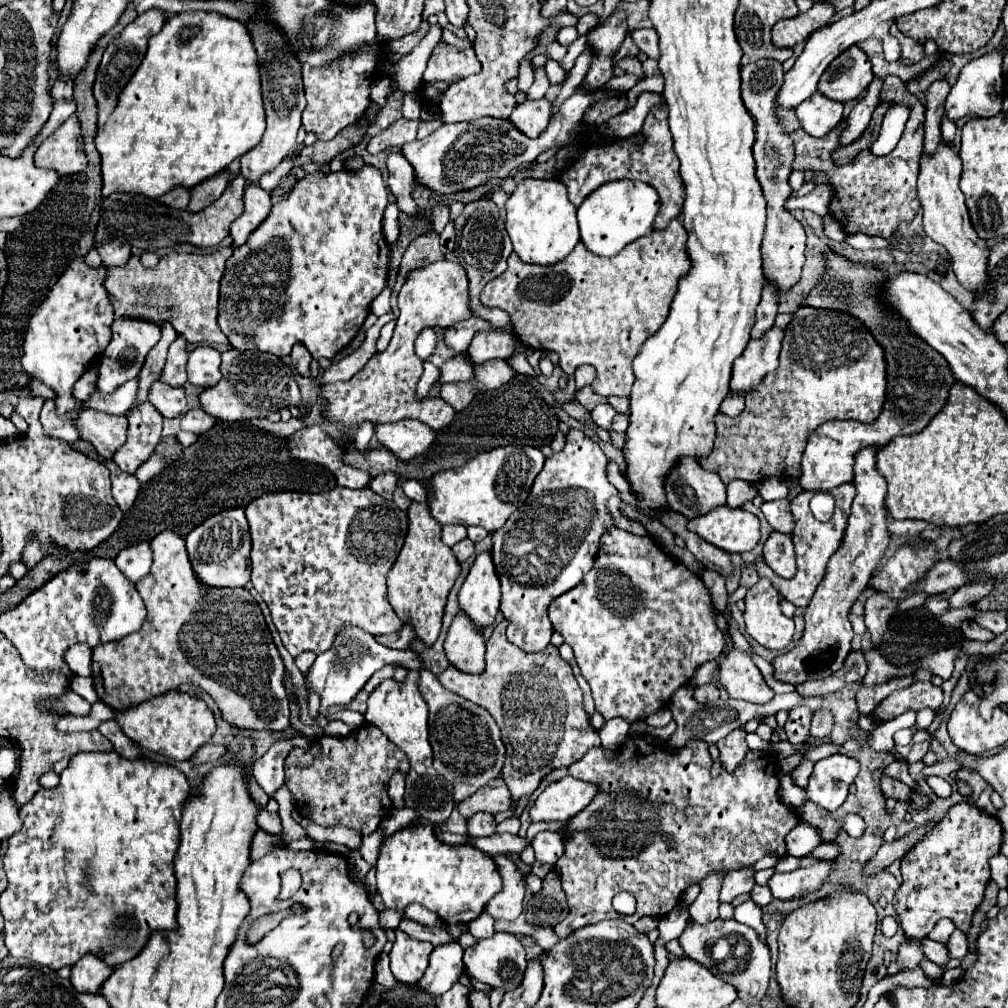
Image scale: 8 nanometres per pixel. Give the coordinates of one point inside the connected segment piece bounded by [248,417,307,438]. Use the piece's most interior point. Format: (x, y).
(282, 429)

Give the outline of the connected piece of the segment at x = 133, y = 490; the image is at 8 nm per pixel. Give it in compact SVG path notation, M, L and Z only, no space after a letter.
M114 462L106 464L110 468L110 478L112 478L112 496L118 502L118 506L126 512L134 504L134 498L138 496L140 490L140 480L134 474L124 474Z

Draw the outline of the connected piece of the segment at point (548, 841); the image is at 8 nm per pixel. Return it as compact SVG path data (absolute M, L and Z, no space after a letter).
M546 830L546 832L538 832L532 840L532 848L536 852L536 860L546 862L546 864L554 864L562 852L564 852L564 844L562 844L562 836Z

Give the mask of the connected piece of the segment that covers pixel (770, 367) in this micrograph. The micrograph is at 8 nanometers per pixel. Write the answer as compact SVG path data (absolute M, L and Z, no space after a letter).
M780 328L768 330L760 340L750 340L746 350L734 360L730 392L748 394L760 386L762 378L778 368L778 352L784 332Z

